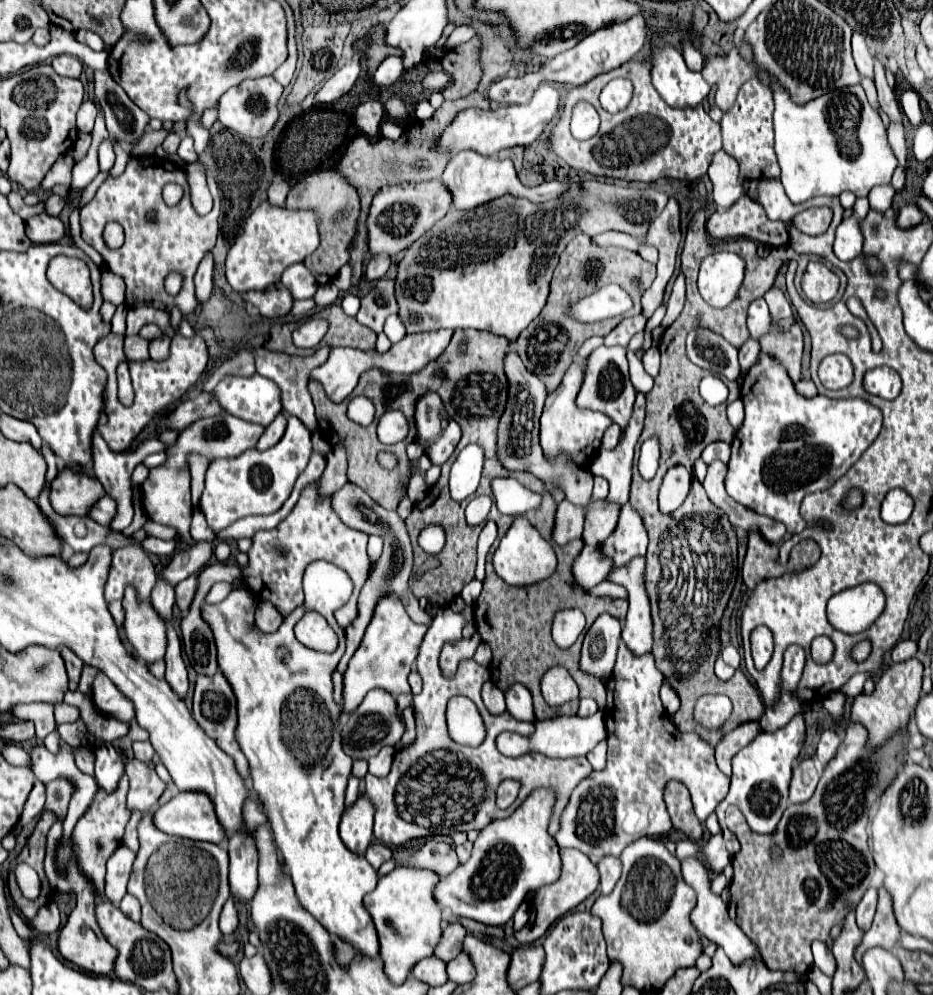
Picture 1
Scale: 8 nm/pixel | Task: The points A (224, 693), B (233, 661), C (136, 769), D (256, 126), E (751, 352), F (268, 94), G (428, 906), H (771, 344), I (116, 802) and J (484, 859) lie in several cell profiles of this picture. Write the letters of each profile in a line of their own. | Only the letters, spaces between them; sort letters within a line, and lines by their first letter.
A
B
C
D F
E
G
H
I
J

